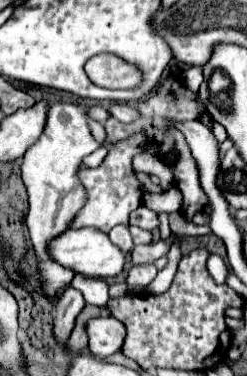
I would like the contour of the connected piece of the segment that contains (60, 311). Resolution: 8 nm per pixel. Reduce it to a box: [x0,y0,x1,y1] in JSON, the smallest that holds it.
[55,287,85,341]

